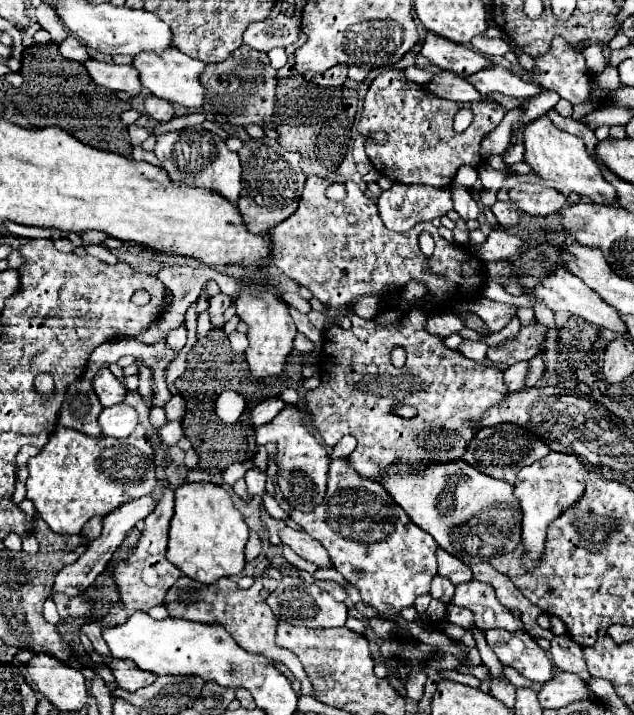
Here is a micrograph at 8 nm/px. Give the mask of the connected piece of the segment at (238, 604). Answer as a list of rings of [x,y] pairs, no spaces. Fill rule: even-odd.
[[[270,564],[269,566],[267,566],[264,572],[262,572],[261,575],[259,575],[259,577],[255,577],[255,579],[253,579],[253,587],[251,587],[251,589],[241,589],[241,587],[237,587],[237,583],[235,583],[235,581],[233,581],[233,579],[229,579],[229,577],[221,577],[221,579],[219,579],[219,581],[215,581],[215,585],[203,585],[203,583],[199,583],[199,581],[195,581],[195,579],[189,579],[189,577],[179,577],[179,579],[177,579],[177,581],[175,581],[175,585],[173,585],[173,587],[171,587],[171,589],[169,589],[169,593],[167,593],[167,597],[165,597],[165,609],[167,609],[167,611],[169,611],[169,617],[179,617],[179,619],[189,619],[189,621],[197,621],[197,623],[209,623],[209,625],[213,625],[213,623],[217,623],[217,625],[223,625],[223,627],[225,627],[225,629],[227,629],[227,631],[229,631],[229,635],[231,635],[231,637],[233,637],[233,639],[235,639],[235,641],[237,641],[237,645],[241,645],[241,649],[245,649],[245,651],[249,651],[249,653],[253,653],[253,655],[263,655],[263,657],[269,657],[269,659],[273,659],[273,661],[281,661],[281,663],[283,663],[283,665],[285,665],[285,667],[287,667],[287,669],[289,669],[289,671],[291,671],[291,673],[293,673],[293,677],[295,677],[295,679],[297,679],[297,681],[299,681],[299,683],[301,683],[301,695],[309,695],[309,691],[311,691],[311,683],[309,683],[309,679],[307,679],[307,673],[305,673],[305,671],[303,671],[303,665],[301,665],[301,661],[299,661],[299,659],[297,659],[297,657],[295,657],[295,655],[293,655],[293,653],[289,653],[289,649],[283,649],[283,647],[279,647],[279,645],[277,645],[277,643],[275,643],[275,625],[277,625],[277,619],[275,619],[275,615],[273,615],[273,613],[271,613],[271,609],[269,609],[269,605],[267,605],[267,603],[265,603],[265,601],[263,601],[263,599],[261,599],[261,595],[259,595],[259,591],[261,591],[261,589],[263,589],[263,575],[270,569],[270,568],[275,568],[278,571],[280,571],[282,574],[287,574],[289,573],[292,569],[295,569],[299,576],[303,577],[303,579],[305,579],[305,581],[307,581],[307,583],[313,583],[314,582],[314,578],[310,573],[307,573],[306,571],[303,570],[299,570],[297,568],[295,568],[294,566],[284,566],[284,565],[276,565],[276,564]]]

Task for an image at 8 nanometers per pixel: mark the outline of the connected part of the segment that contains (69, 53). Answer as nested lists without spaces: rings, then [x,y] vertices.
[[[69,37],[65,39],[61,45],[59,45],[59,51],[63,57],[71,59],[71,61],[77,61],[77,63],[85,63],[89,59],[89,53],[87,53],[87,47],[81,45],[81,41],[77,41],[75,37]]]

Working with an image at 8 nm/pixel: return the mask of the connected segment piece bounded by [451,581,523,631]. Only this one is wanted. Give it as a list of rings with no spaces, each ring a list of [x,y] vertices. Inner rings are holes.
[[[469,581],[469,583],[457,585],[457,591],[455,591],[451,603],[473,611],[475,623],[481,631],[487,631],[487,629],[517,631],[517,629],[523,629],[521,619],[515,619],[513,613],[499,603],[499,599],[495,597],[495,589],[489,583]]]

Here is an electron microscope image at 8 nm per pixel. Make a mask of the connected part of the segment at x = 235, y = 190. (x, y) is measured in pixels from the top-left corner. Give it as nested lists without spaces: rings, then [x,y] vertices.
[[[193,127],[171,131],[157,137],[155,155],[161,161],[163,169],[169,173],[171,181],[179,185],[197,185],[217,191],[227,201],[237,205],[241,193],[241,161],[235,151],[227,149],[225,139],[221,139],[219,135],[207,129],[193,129]]]

